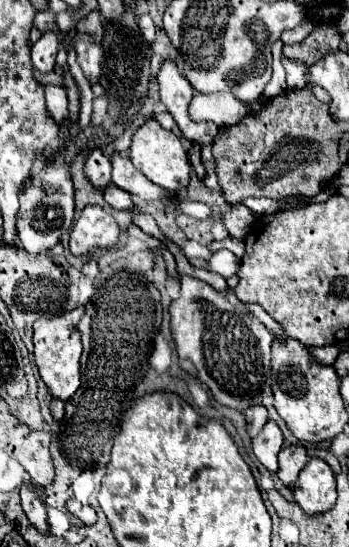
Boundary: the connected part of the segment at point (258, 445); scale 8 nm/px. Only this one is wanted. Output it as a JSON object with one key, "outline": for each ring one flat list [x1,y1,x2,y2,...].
{"outline":[[267,421,265,427,261,429,261,433,253,439,253,451,257,455,257,459,271,471,271,473,277,473,279,465,277,465,277,455,279,455,279,449,283,445,283,433,281,429,277,427,275,421]]}

